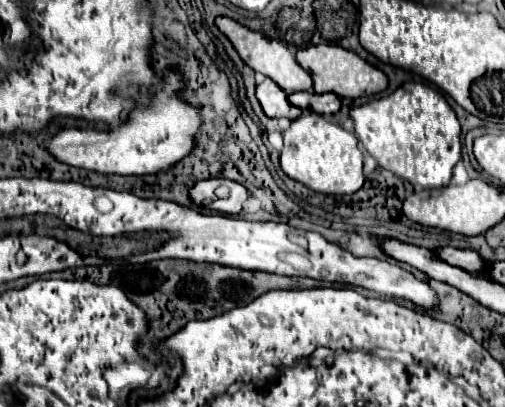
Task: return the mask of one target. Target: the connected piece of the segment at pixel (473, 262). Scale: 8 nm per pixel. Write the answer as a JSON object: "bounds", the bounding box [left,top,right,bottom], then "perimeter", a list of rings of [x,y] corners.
{"bounds":[434,247,484,273],"perimeter":[[[442,247],[442,249],[436,249],[434,253],[436,253],[436,257],[440,257],[442,261],[446,261],[448,265],[460,267],[460,269],[470,271],[470,273],[480,273],[482,267],[484,267],[484,259],[482,259],[476,251],[470,251],[470,249]]]}

